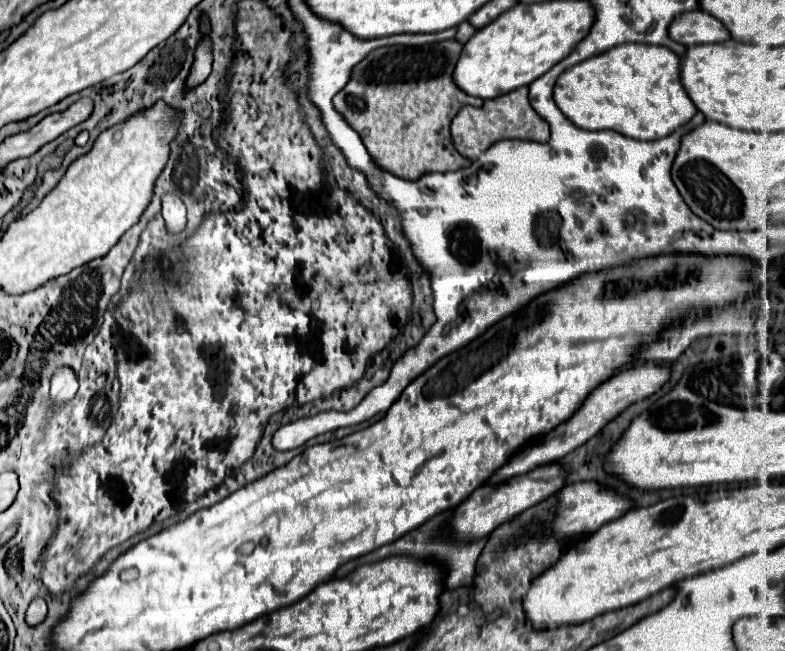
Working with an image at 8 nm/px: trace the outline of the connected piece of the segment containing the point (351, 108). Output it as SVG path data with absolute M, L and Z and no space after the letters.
M444 40L438 44L420 46L420 48L384 46L384 48L370 52L366 60L358 62L352 68L348 84L334 96L334 108L360 134L366 150L370 152L378 168L388 170L394 176L404 178L404 180L414 180L414 178L418 180L420 176L430 174L430 172L460 170L472 164L468 158L456 152L452 138L450 138L450 122L456 116L456 112L466 104L482 106L480 98L464 94L452 82L452 72L454 72L460 52L462 52L462 44L456 40Z

